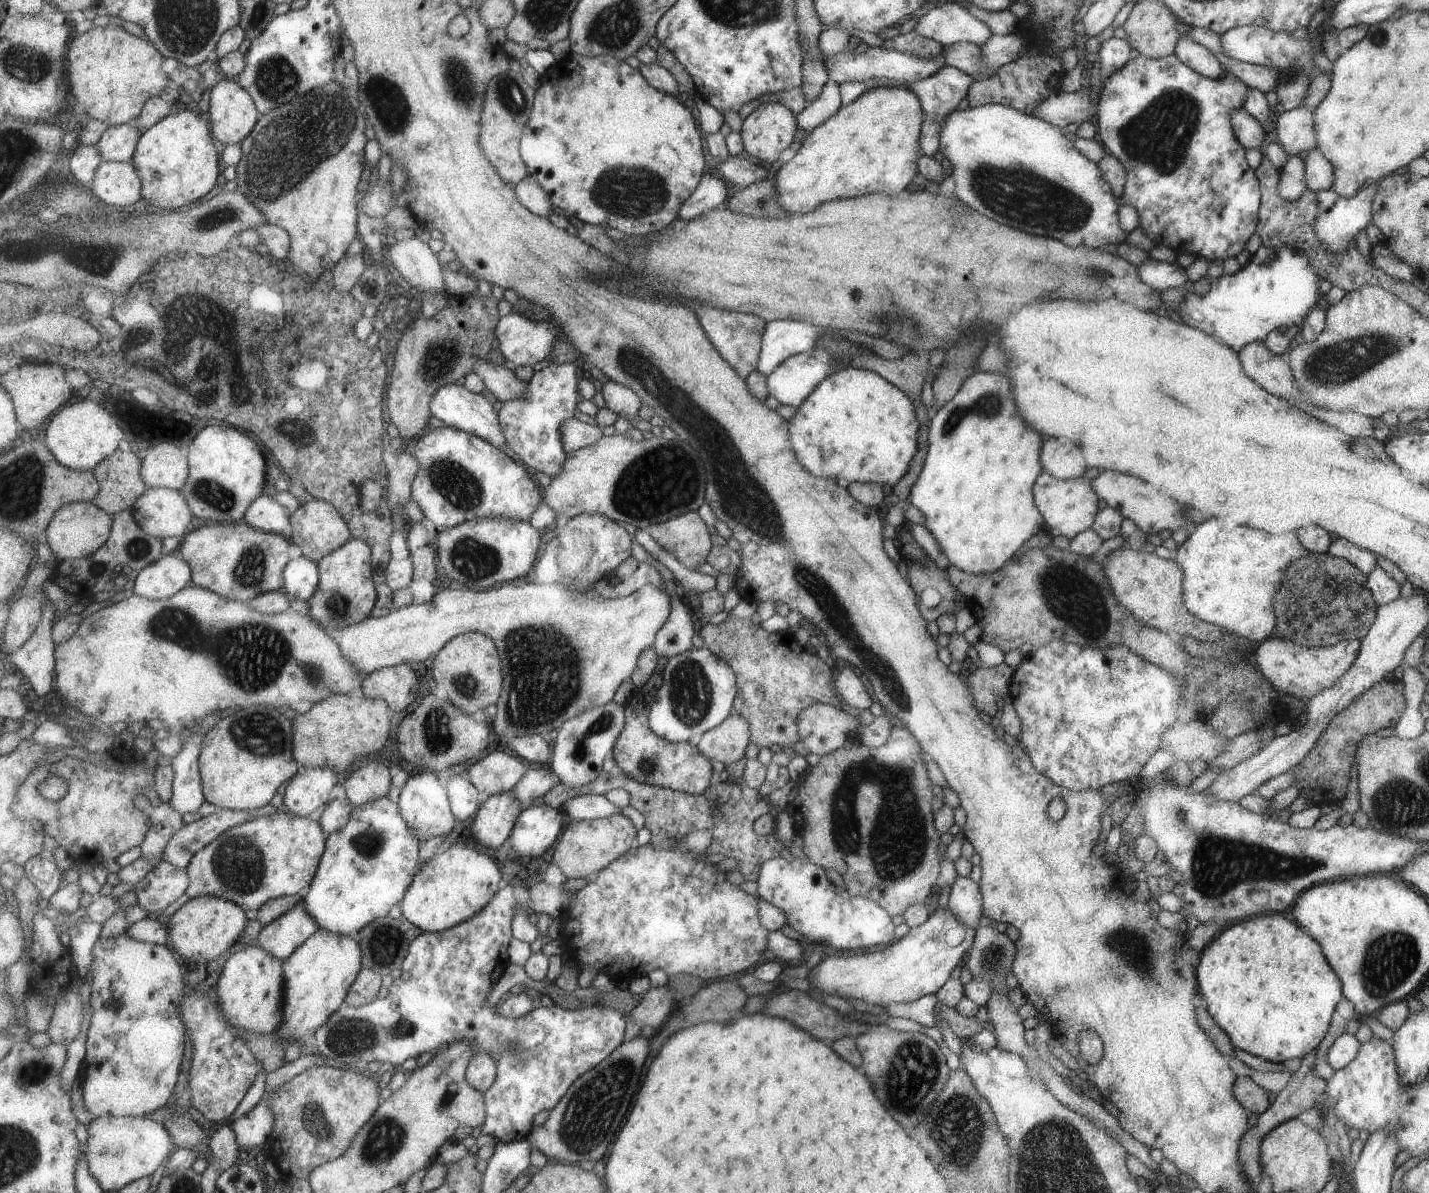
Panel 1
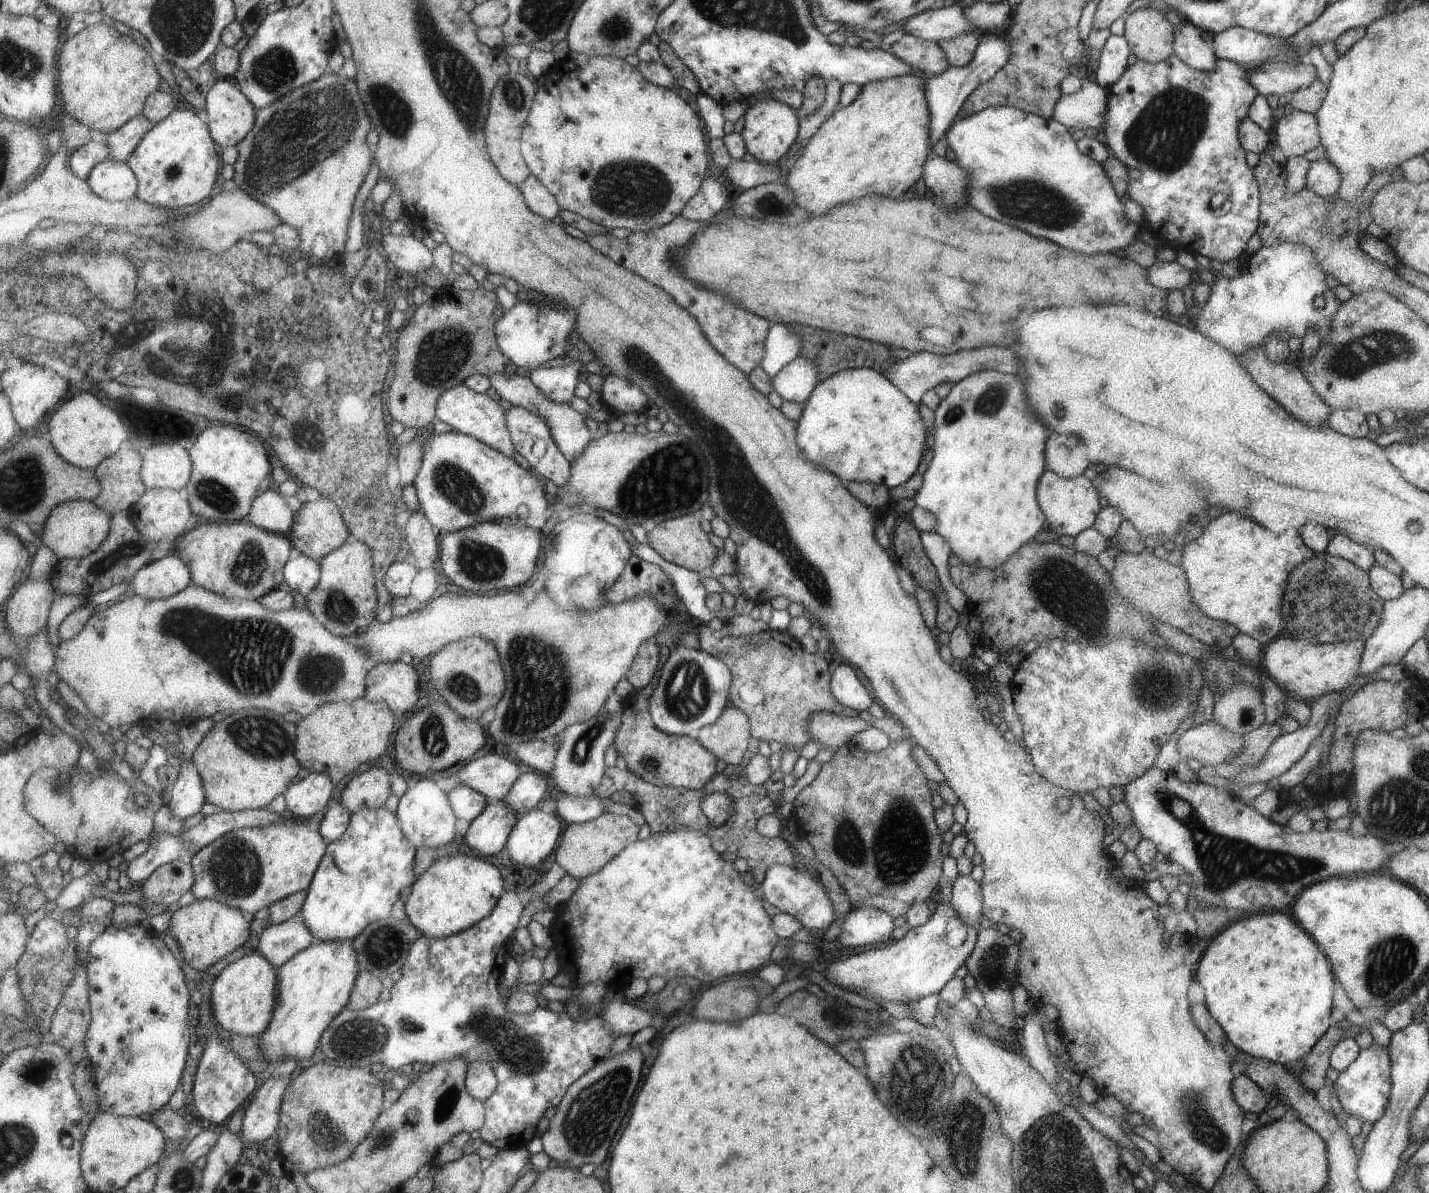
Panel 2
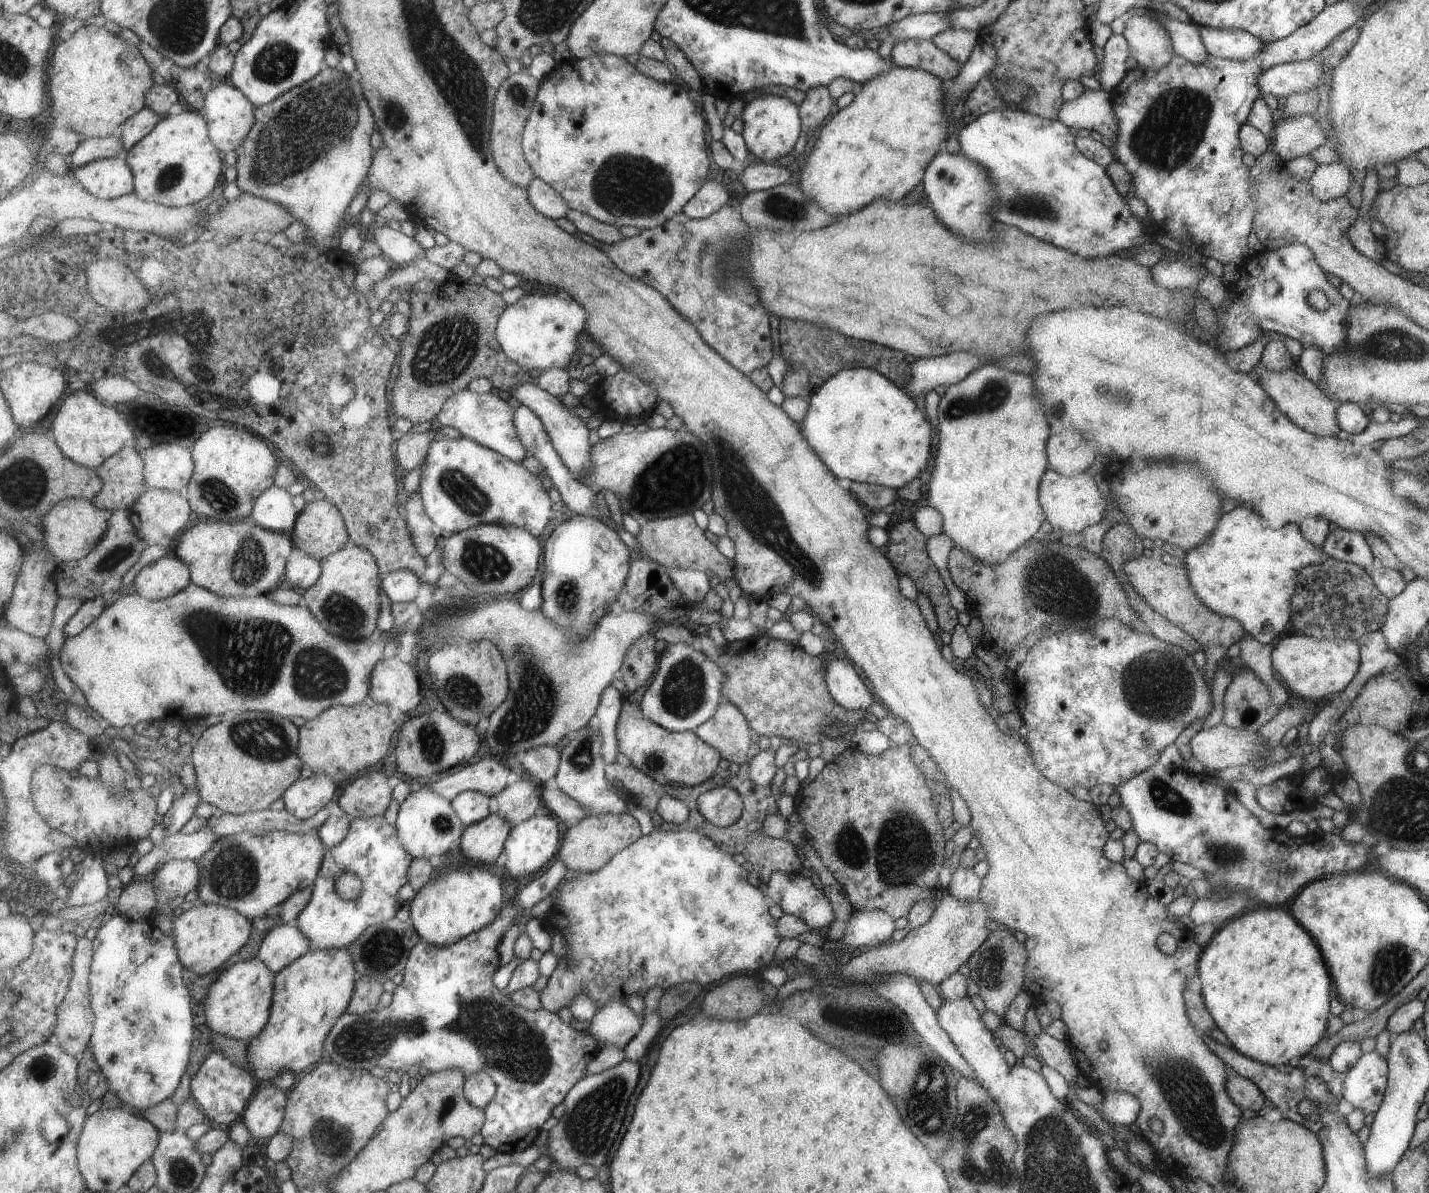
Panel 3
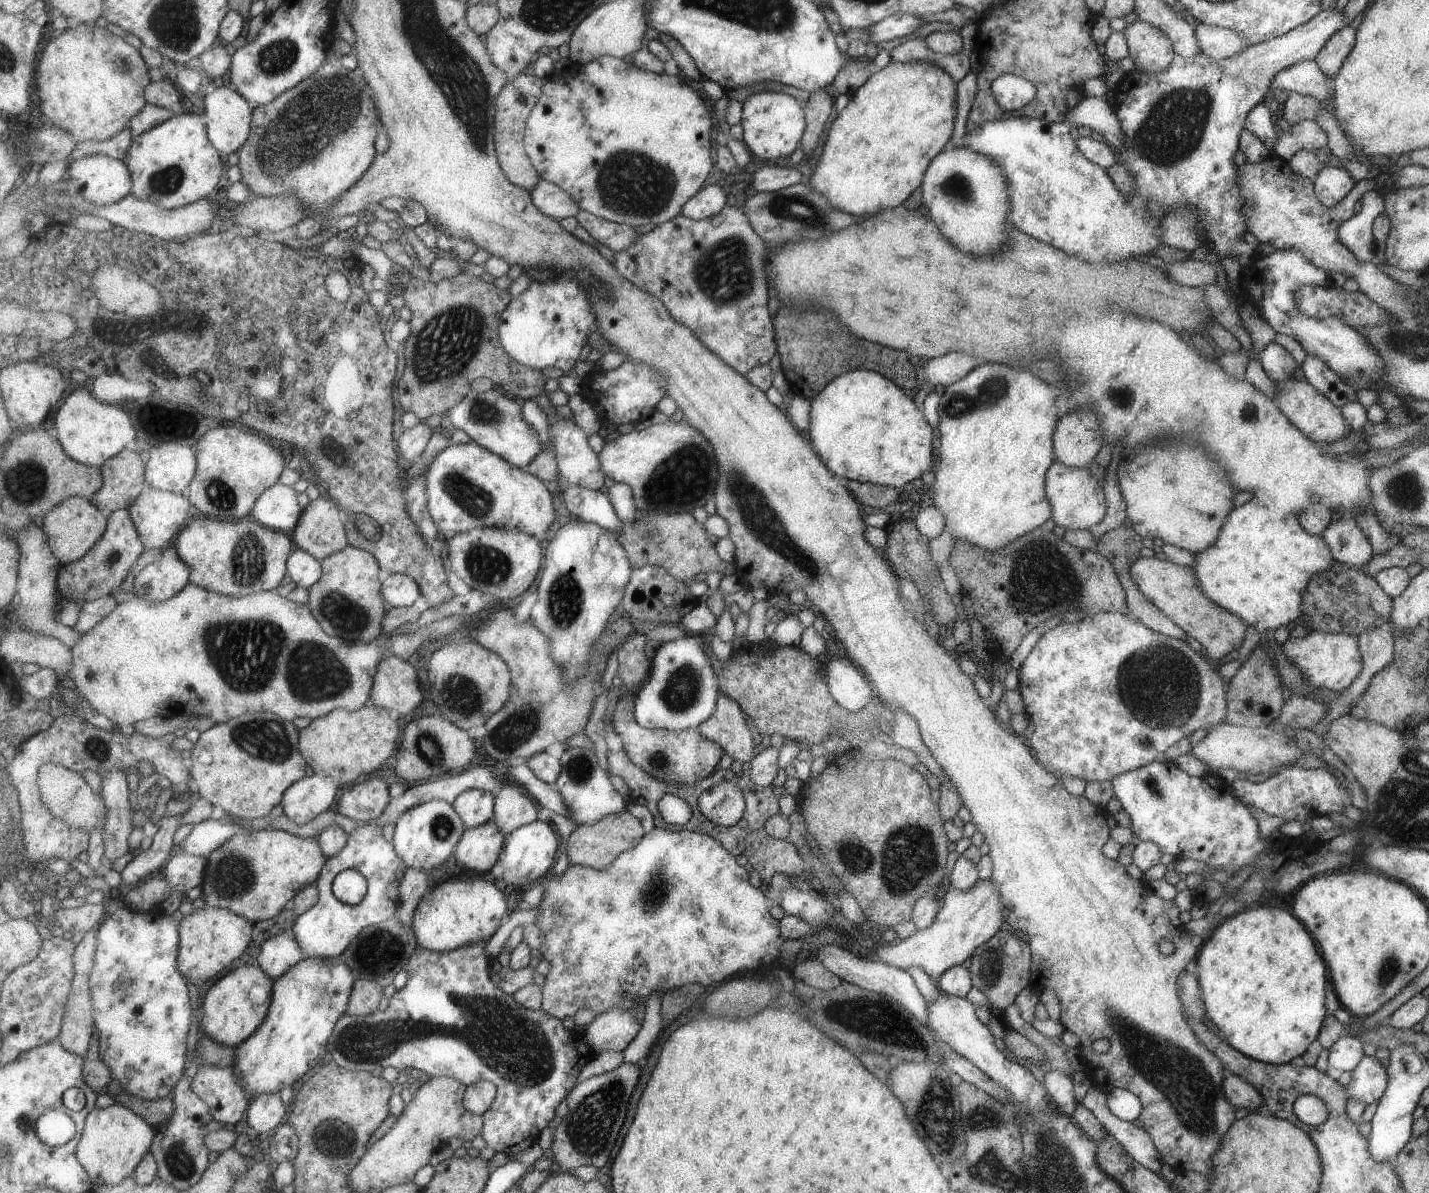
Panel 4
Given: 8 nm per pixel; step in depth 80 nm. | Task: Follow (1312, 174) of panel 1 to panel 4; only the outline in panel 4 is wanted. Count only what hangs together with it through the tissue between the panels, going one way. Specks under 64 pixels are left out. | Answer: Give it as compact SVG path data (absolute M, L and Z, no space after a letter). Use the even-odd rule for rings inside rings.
M1321 167L1313 180L1313 186L1321 203L1335 206L1355 184L1343 167Z

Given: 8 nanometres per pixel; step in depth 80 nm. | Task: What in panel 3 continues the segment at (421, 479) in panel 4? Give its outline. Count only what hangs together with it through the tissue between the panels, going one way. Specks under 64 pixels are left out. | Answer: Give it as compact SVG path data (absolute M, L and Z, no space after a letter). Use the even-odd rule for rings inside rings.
M412 494L405 504L409 534L417 552L426 558L437 546L438 531L423 506L420 494Z

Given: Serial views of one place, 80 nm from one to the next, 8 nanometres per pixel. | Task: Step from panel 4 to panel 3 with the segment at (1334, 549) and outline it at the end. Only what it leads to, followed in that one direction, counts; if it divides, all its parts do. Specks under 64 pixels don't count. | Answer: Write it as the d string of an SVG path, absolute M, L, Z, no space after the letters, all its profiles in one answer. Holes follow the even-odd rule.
M1335 528L1325 538L1321 551L1330 558L1355 564L1363 570L1374 565L1374 558L1365 543L1364 536L1357 532Z

